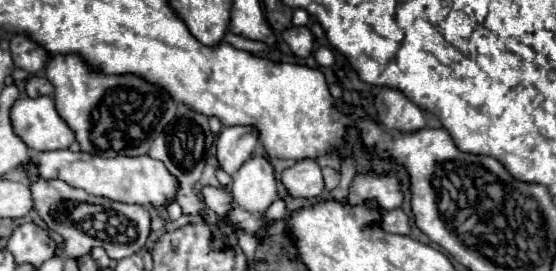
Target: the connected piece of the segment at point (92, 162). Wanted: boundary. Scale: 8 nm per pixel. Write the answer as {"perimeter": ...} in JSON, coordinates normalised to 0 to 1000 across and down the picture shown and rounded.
{"perimeter":[[[124,546],[92,554],[92,561],[67,561],[52,583],[41,613],[45,649],[56,672],[67,664],[113,664],[131,694],[149,694],[164,723],[185,723],[210,745],[228,753],[257,753],[257,760],[297,760],[300,745],[315,738],[315,686],[318,664],[300,635],[300,620],[268,576],[210,576],[210,583],[182,583],[160,561],[128,561]]]}

